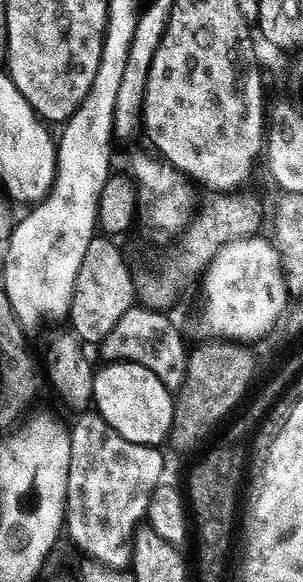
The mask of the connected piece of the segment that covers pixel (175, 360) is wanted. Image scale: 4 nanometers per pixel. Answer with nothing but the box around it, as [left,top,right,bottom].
[98,306,189,392]

